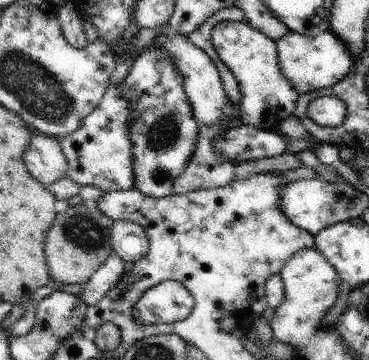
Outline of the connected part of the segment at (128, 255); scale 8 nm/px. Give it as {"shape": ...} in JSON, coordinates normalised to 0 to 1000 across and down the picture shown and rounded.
{"shape":[[[306,611],[301,678],[309,703],[339,728],[369,731],[401,703],[407,672],[379,622],[347,611]]]}

